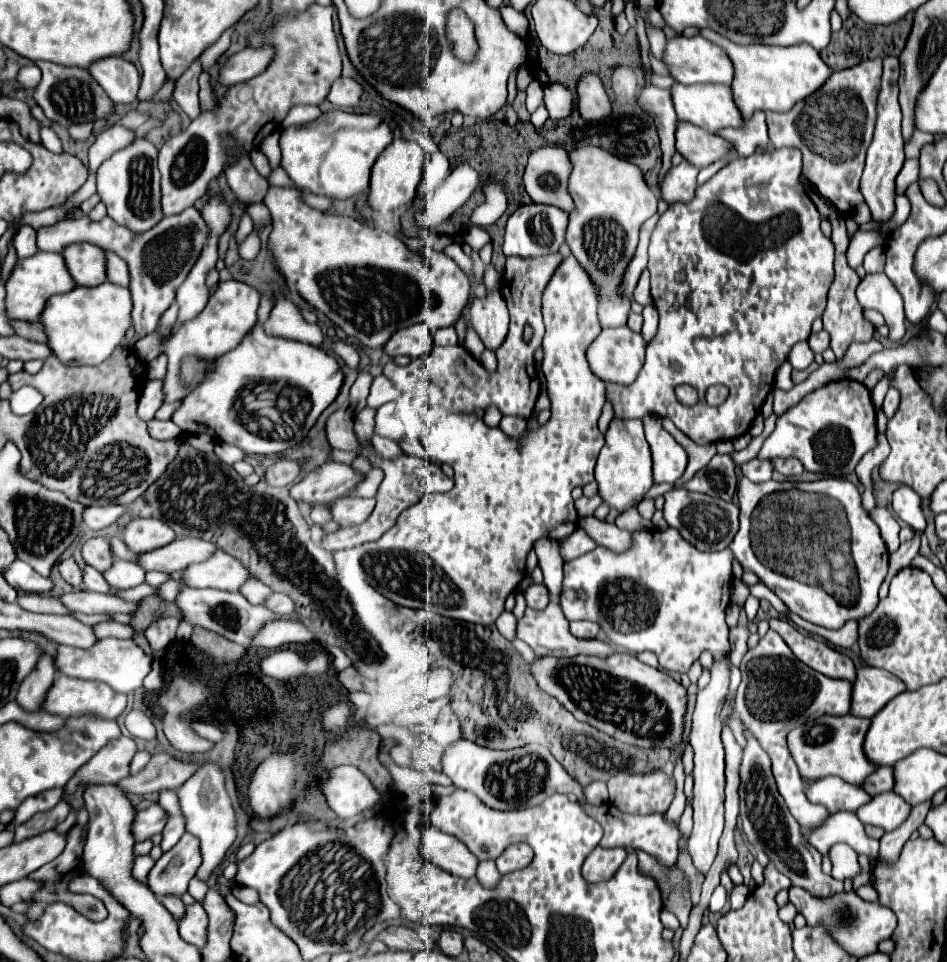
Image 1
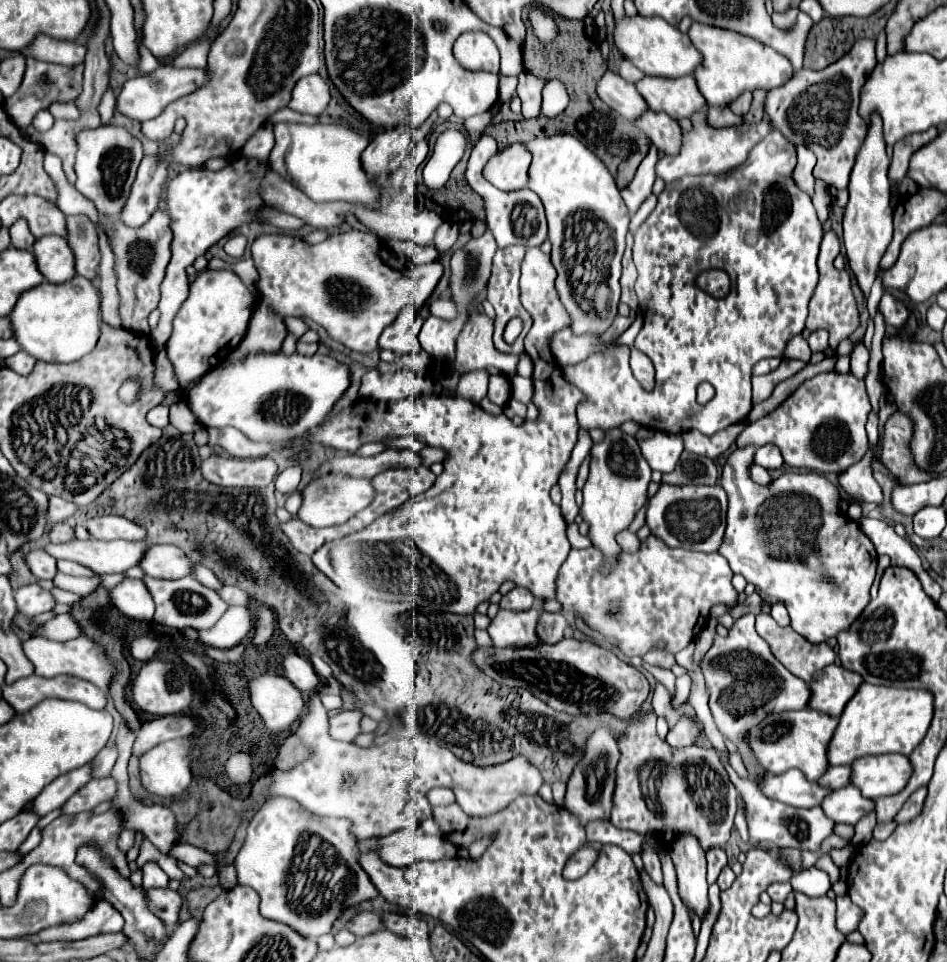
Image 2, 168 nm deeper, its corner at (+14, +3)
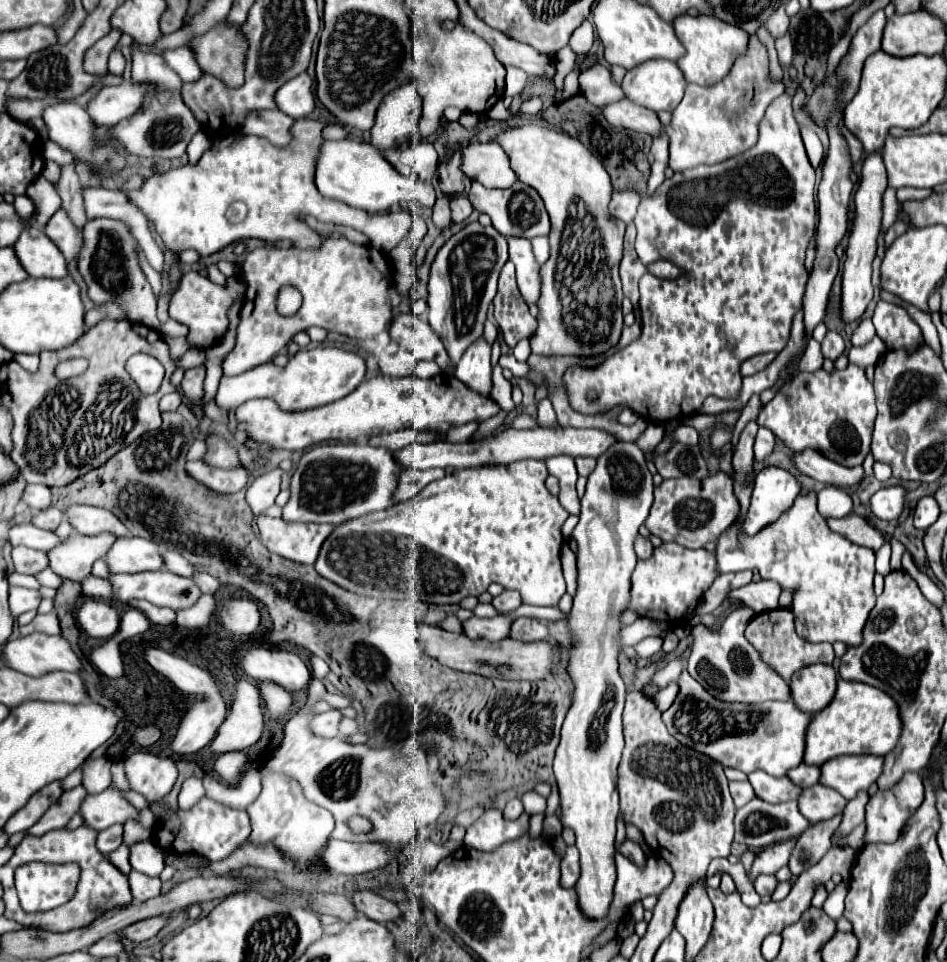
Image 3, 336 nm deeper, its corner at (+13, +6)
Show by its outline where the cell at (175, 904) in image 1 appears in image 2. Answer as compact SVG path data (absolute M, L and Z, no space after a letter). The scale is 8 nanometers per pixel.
M157 863L143 865L143 887L145 889L167 887L167 881L169 881L169 877L165 875L165 871Z

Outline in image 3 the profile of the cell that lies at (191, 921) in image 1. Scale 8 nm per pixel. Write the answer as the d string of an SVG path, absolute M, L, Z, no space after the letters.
M132 870L128 874L128 882L130 882L130 890L132 890L132 896L136 902L146 902L146 900L162 894L160 878L150 878L150 876L144 876L144 874Z

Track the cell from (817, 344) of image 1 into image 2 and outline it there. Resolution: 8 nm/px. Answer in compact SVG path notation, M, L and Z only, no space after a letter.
M823 329L811 333L809 347L811 347L811 351L825 351L829 347L829 333L825 333Z

